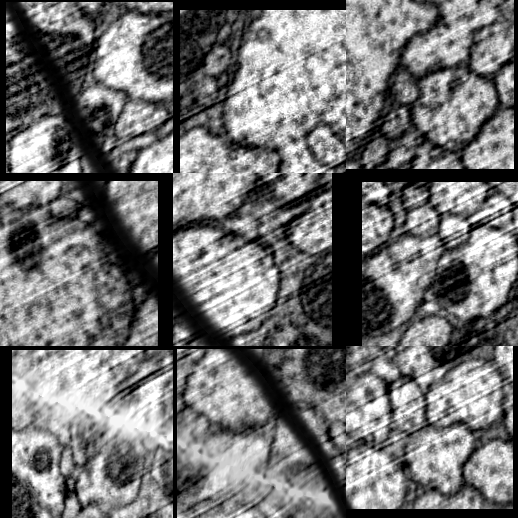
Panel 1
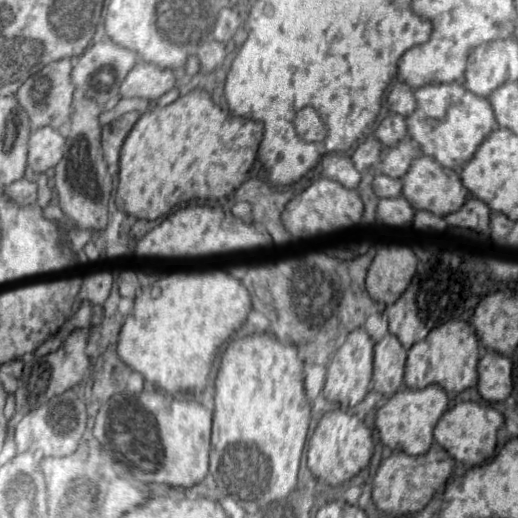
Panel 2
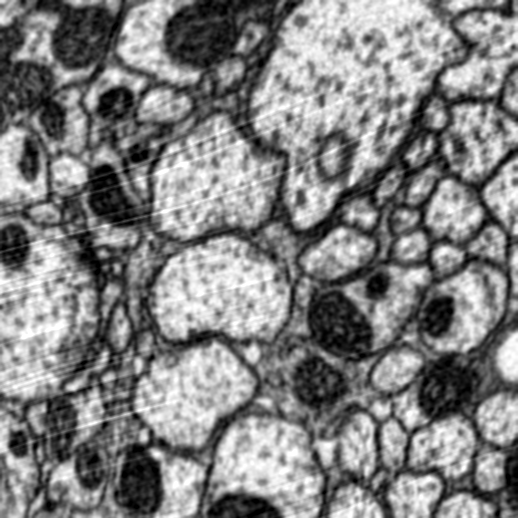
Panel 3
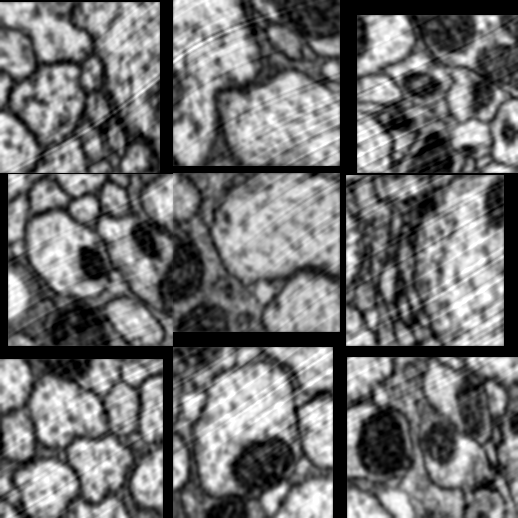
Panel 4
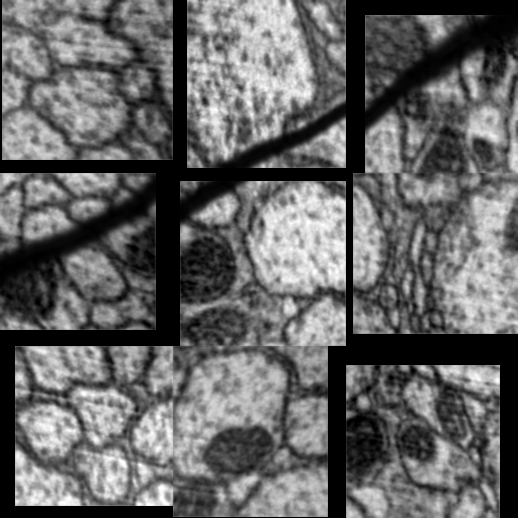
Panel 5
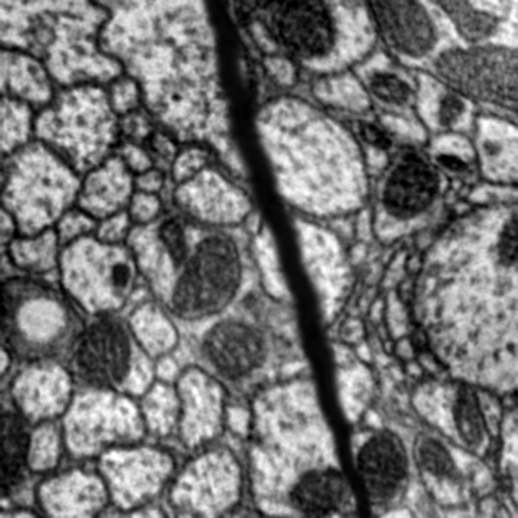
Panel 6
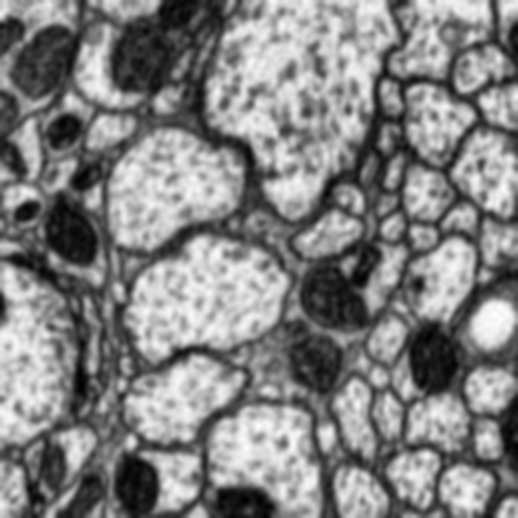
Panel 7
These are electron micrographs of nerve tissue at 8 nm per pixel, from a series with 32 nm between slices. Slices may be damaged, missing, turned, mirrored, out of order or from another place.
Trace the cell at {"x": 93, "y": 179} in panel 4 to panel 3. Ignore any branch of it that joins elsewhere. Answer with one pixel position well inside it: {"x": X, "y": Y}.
{"x": 454, "y": 213}

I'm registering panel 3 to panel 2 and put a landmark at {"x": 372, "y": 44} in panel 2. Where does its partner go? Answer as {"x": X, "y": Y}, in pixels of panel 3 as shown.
{"x": 416, "y": 54}

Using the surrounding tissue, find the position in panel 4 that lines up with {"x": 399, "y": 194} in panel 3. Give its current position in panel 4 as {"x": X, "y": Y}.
{"x": 106, "y": 146}

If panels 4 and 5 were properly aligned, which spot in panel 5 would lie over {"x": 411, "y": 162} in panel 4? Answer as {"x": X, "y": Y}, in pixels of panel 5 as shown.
{"x": 423, "y": 163}

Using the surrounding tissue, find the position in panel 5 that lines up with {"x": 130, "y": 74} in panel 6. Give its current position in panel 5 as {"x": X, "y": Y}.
{"x": 146, "y": 59}

